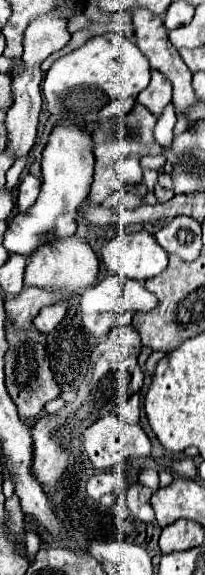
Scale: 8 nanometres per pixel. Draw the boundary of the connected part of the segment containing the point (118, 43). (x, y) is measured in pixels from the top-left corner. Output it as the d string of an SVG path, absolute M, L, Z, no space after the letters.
M106 32L58 58L46 72L42 94L48 102L48 110L60 118L70 122L100 122L104 118L126 116L148 82L150 64L138 46L120 32Z

